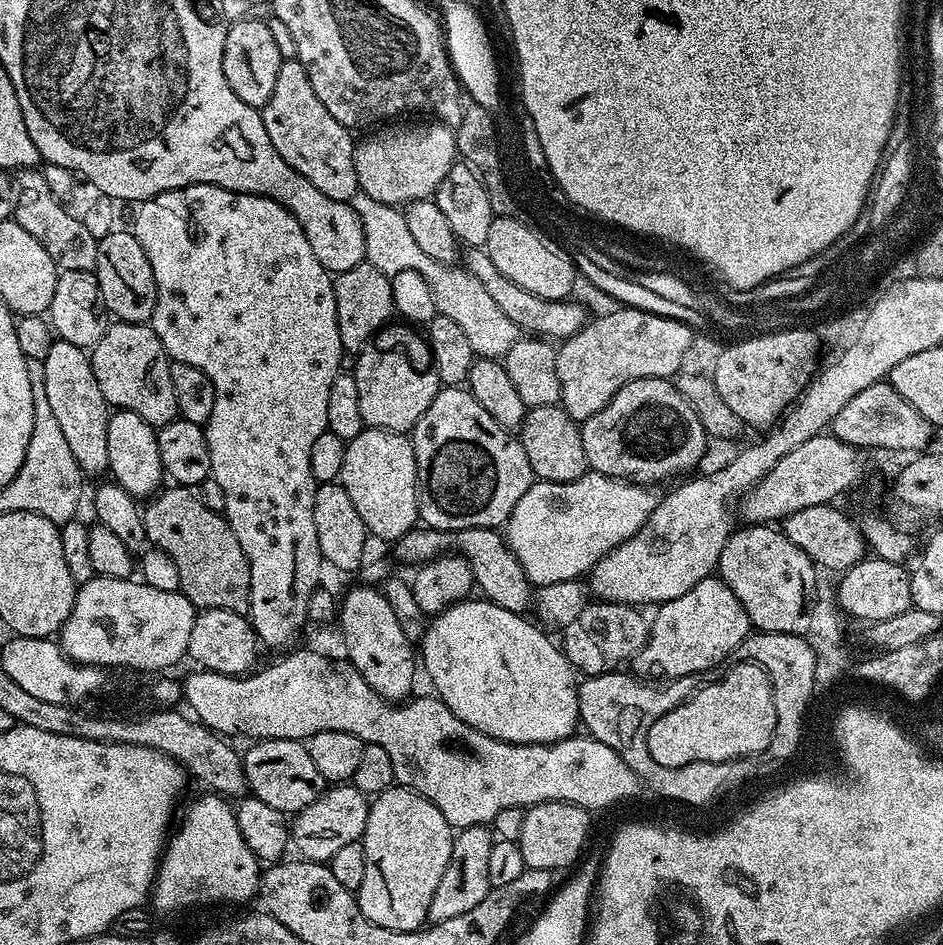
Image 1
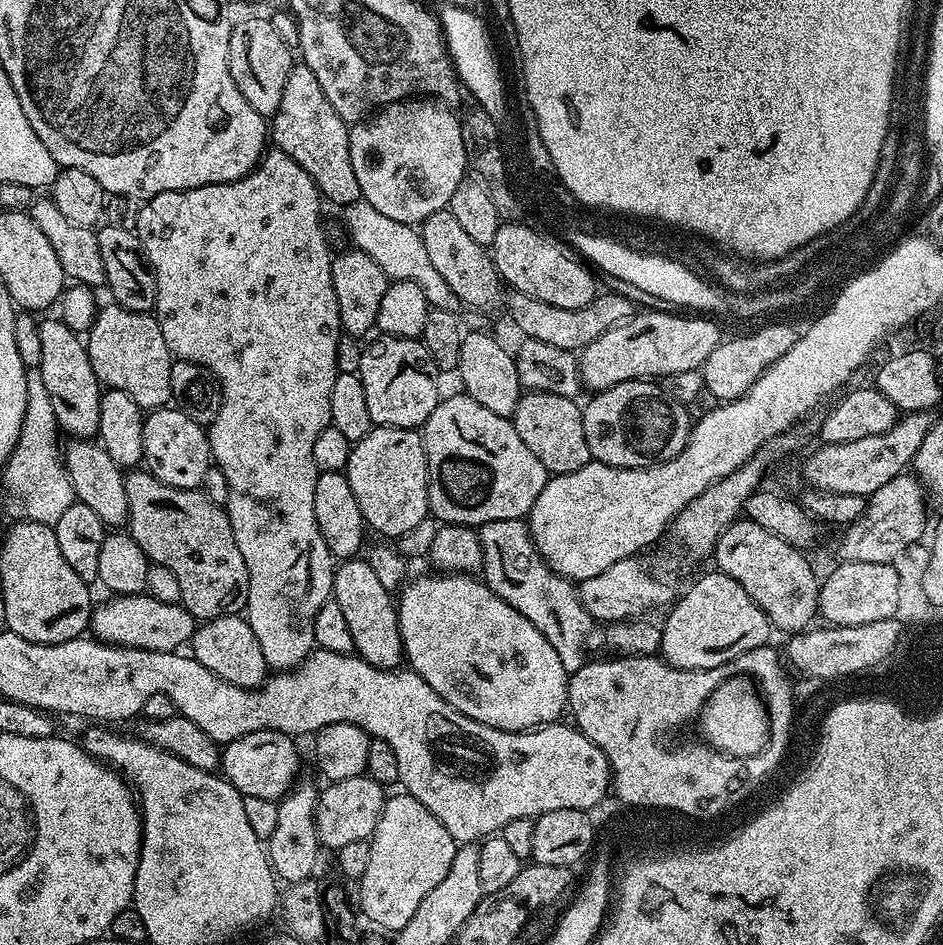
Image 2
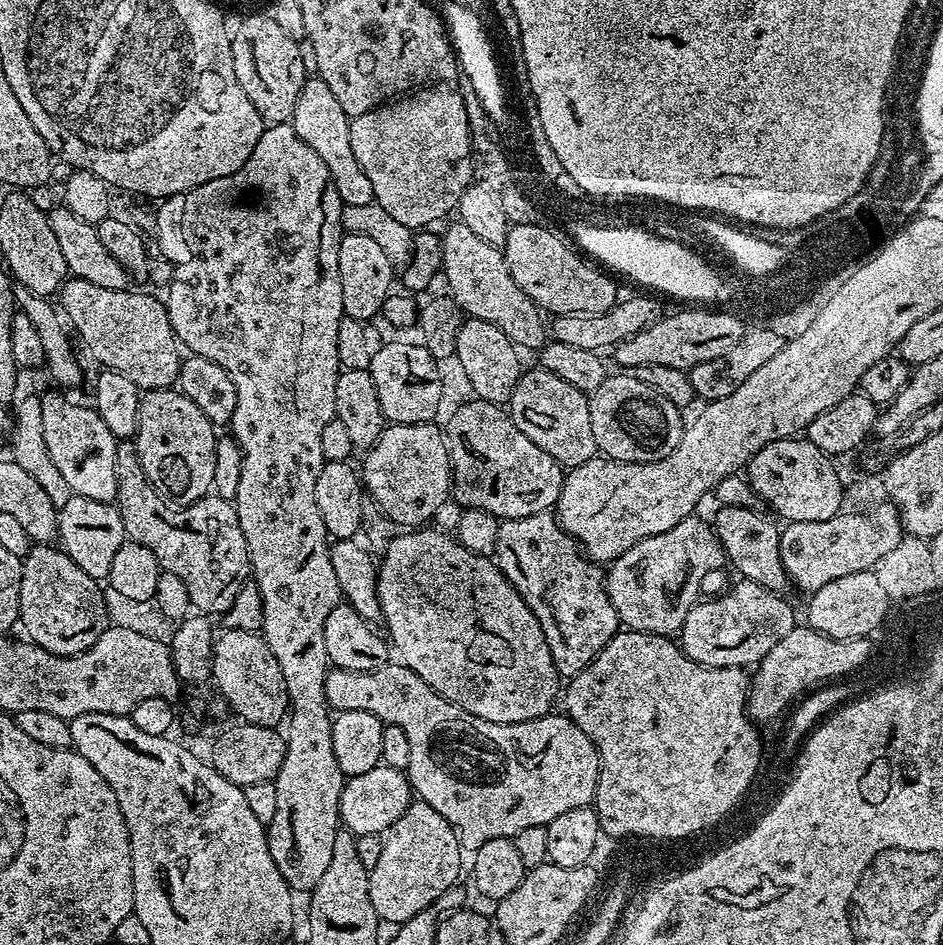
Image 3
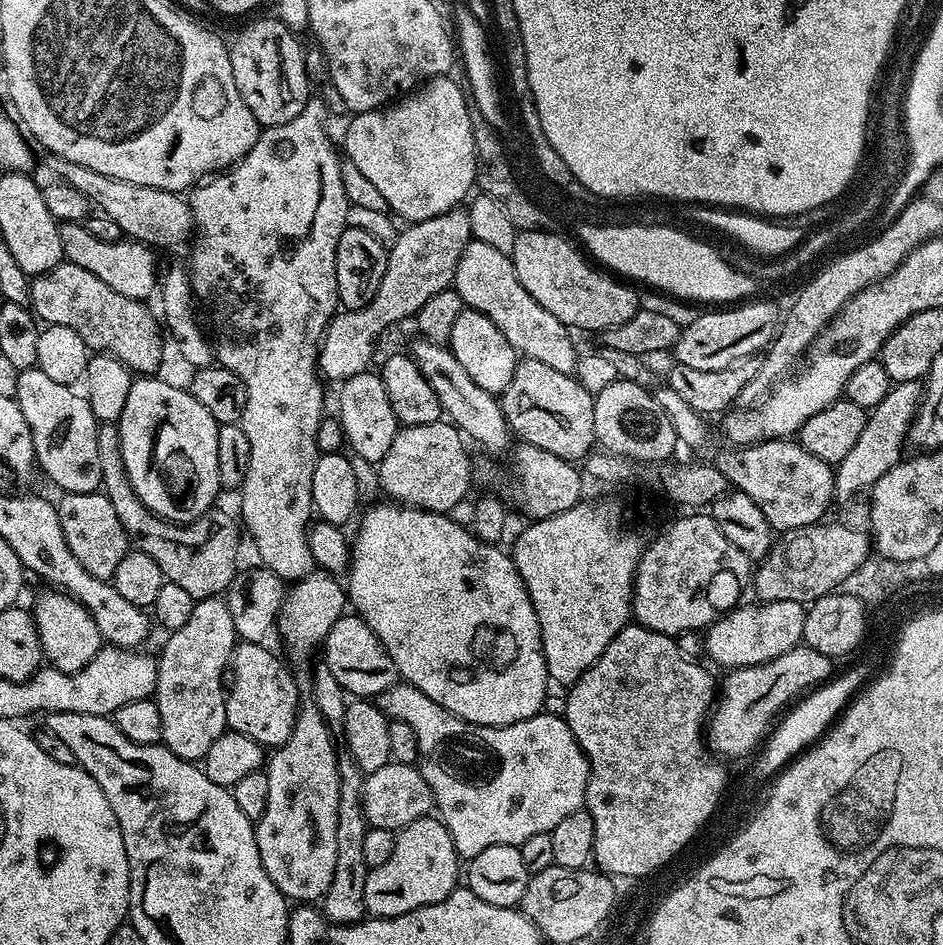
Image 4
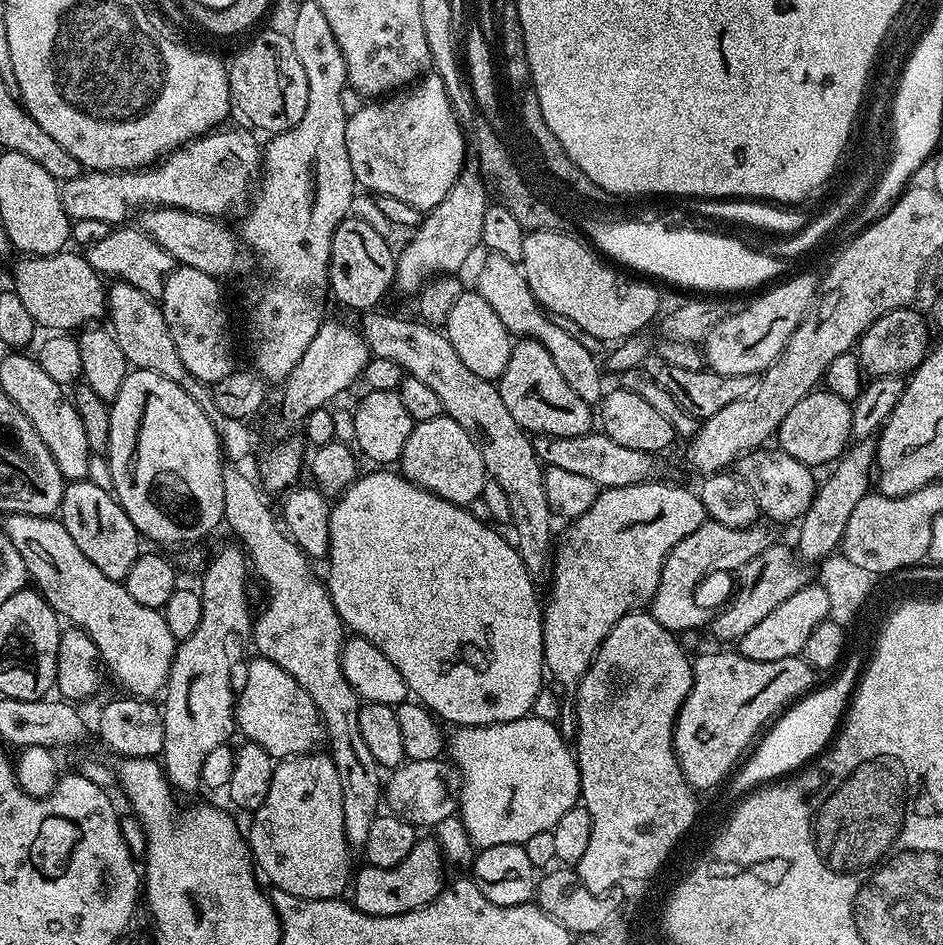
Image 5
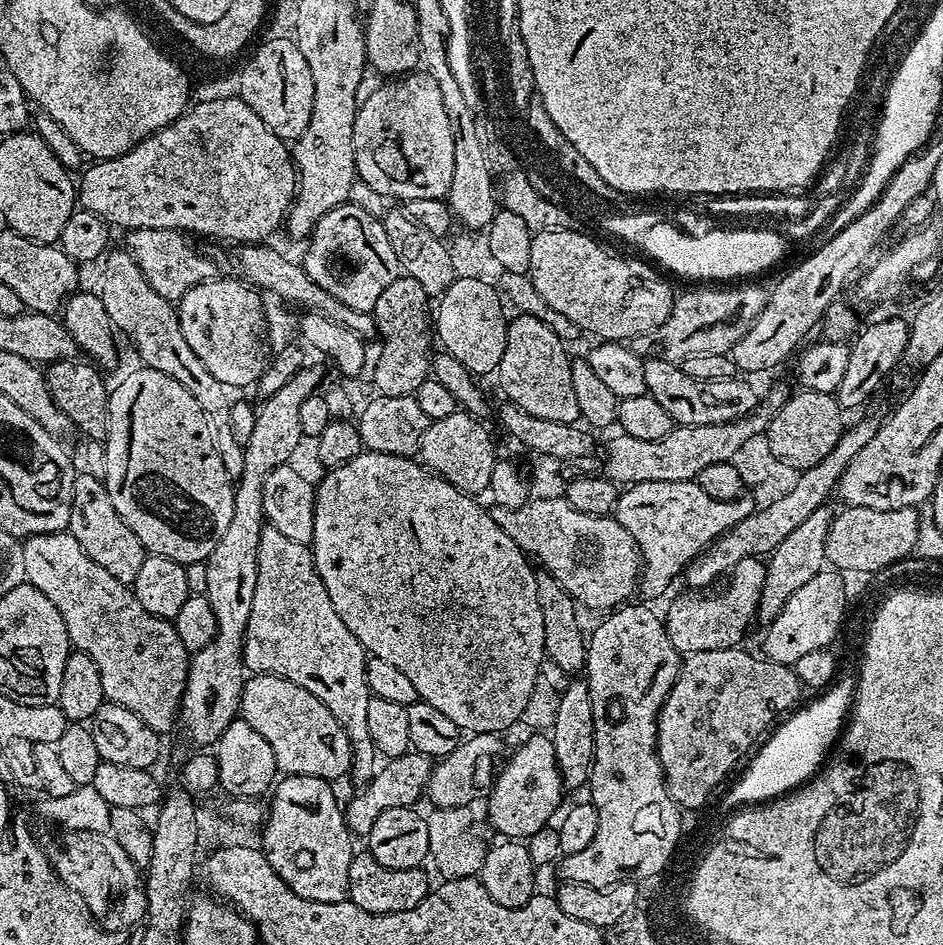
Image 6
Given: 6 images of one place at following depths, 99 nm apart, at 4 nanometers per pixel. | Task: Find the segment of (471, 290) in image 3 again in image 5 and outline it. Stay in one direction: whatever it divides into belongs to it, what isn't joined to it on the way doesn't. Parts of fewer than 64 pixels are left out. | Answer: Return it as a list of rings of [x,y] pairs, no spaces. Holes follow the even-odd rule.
[[[495,254],[487,258],[489,260],[481,266],[480,273],[476,276],[475,292],[482,298],[486,298],[486,302],[490,302],[494,314],[502,318],[502,326],[506,326],[506,330],[511,332],[513,337],[537,340],[542,342],[542,346],[546,346],[546,350],[550,350],[550,358],[554,358],[554,366],[558,366],[562,378],[566,378],[570,390],[574,390],[574,394],[578,394],[582,402],[593,406],[599,405],[606,391],[604,385],[606,376],[598,356],[586,350],[571,334],[566,334],[562,327],[555,325],[553,317],[545,312],[534,298],[521,265],[517,261]]]

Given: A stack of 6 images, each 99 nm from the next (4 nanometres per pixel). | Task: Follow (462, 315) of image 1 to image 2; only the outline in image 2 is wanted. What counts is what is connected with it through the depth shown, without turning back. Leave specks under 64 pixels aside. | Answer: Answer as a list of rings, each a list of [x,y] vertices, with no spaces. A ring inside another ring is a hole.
[[[363,198],[343,205],[342,212],[344,212],[344,224],[348,227],[348,236],[352,239],[351,247],[358,249],[369,258],[374,258],[374,263],[388,275],[389,281],[418,282],[418,286],[422,286],[422,294],[426,294],[432,308],[457,307],[458,301],[454,290],[450,290],[442,274],[434,270],[430,257],[426,254],[426,246],[419,231],[413,225],[394,221],[381,211],[374,210],[374,206],[370,206],[370,202],[366,202]]]

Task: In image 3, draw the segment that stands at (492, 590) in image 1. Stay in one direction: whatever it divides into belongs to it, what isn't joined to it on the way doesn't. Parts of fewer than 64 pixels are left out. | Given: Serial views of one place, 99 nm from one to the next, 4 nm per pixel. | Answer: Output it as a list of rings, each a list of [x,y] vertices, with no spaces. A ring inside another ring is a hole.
[[[551,511],[517,520],[500,520],[494,562],[510,586],[522,594],[534,618],[538,618],[538,626],[542,626],[546,646],[550,646],[554,666],[561,677],[578,675],[621,627],[607,597],[605,573],[564,533]]]

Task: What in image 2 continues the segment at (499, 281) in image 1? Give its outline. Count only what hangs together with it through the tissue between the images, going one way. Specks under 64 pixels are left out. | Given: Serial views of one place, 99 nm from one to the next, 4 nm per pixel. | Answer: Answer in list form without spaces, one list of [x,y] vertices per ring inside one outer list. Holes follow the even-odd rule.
[[[512,290],[506,296],[506,312],[512,315],[521,337],[538,339],[549,346],[576,354],[590,342],[594,342],[598,334],[606,334],[606,330],[633,315],[634,304],[618,292],[604,290],[586,306],[578,306],[578,310],[562,310],[562,306],[550,306],[550,302],[542,302],[538,298],[530,298],[530,294]]]

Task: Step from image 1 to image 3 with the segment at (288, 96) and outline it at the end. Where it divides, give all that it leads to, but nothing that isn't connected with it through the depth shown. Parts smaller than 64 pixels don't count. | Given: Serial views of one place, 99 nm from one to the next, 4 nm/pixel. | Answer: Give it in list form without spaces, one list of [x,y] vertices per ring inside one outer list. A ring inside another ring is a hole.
[[[309,75],[294,106],[294,114],[290,121],[292,129],[298,134],[298,138],[310,150],[314,150],[314,154],[318,154],[318,158],[322,158],[322,162],[326,164],[326,170],[332,175],[332,184],[340,195],[341,205],[366,206],[373,203],[372,187],[370,178],[366,178],[362,166],[358,166],[354,158],[354,150],[350,150],[349,119],[346,110],[342,110],[342,105],[338,103],[338,98],[334,98],[330,86],[326,86],[326,82],[320,79],[319,75]]]

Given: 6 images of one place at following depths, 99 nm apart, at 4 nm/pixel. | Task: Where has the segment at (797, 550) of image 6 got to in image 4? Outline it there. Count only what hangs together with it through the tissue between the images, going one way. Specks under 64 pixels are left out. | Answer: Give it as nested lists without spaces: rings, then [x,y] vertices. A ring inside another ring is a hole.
[[[921,381],[902,382],[892,384],[888,389],[886,398],[878,402],[867,413],[862,435],[858,442],[854,442],[854,450],[846,454],[840,463],[835,465],[835,499],[852,500],[859,492],[867,493],[890,470],[902,459],[900,451],[906,448],[908,432],[912,429],[912,419],[916,417],[916,411],[920,408],[920,397],[922,395]]]

